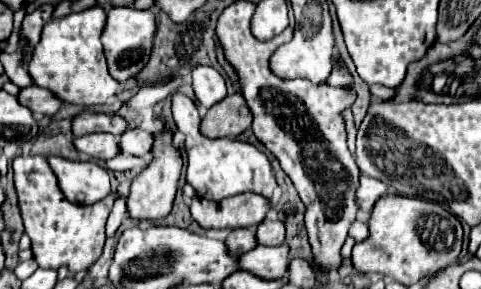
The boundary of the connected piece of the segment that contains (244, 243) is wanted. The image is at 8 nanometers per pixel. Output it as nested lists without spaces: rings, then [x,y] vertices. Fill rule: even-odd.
[[[251,228],[231,230],[229,236],[225,238],[225,246],[231,256],[241,256],[243,252],[249,252],[251,248],[257,246],[255,244],[255,230],[251,230]]]

